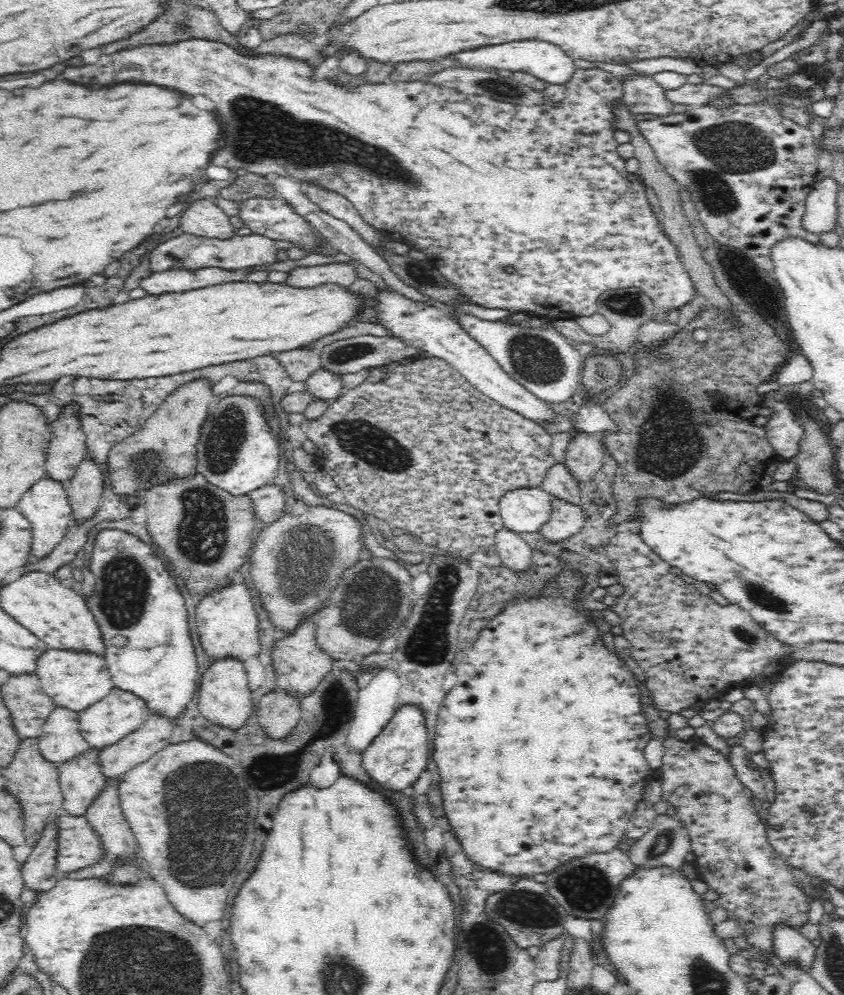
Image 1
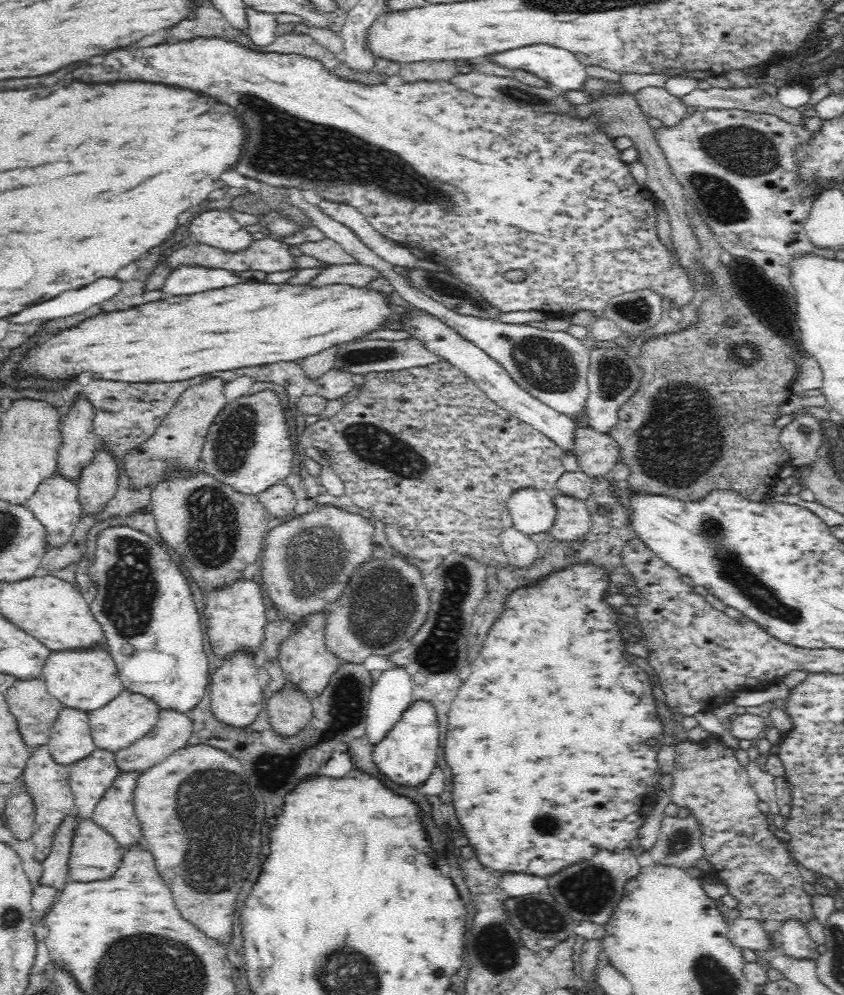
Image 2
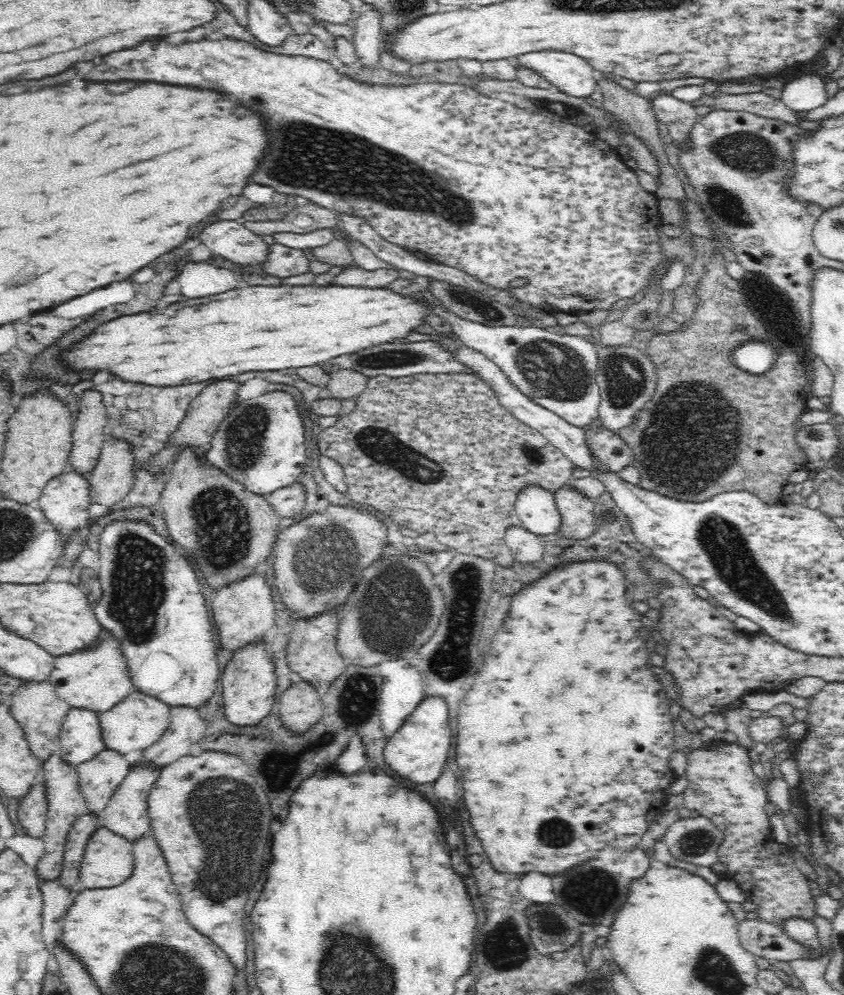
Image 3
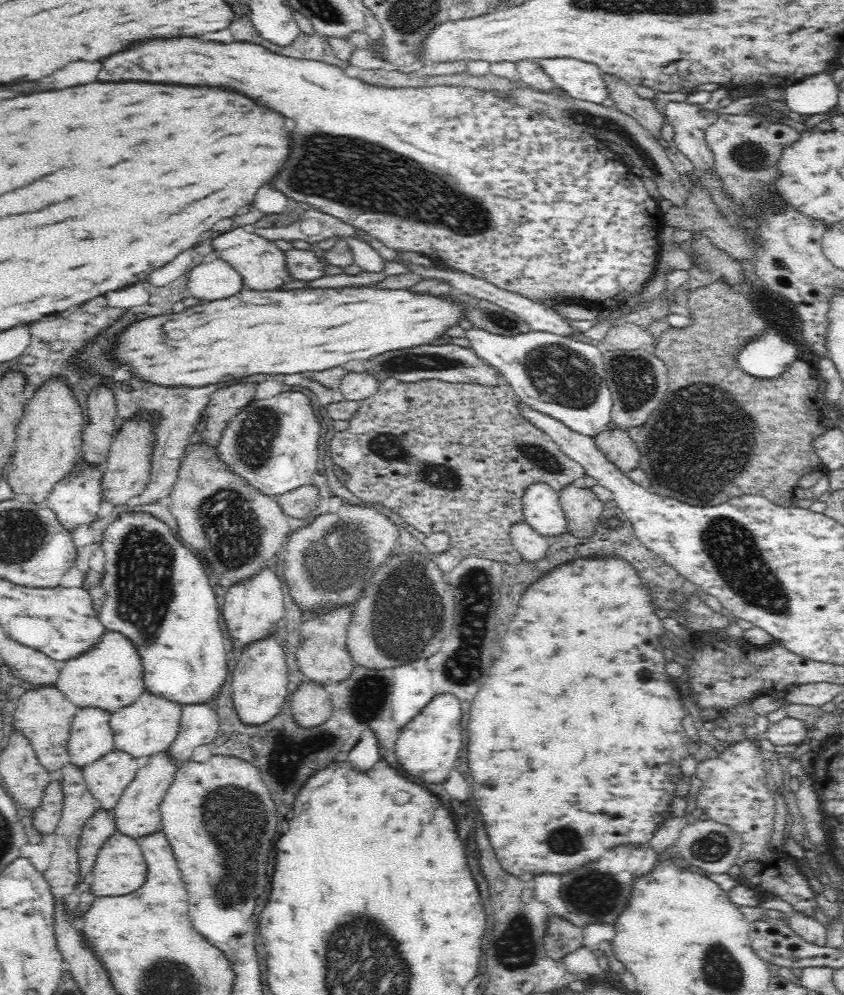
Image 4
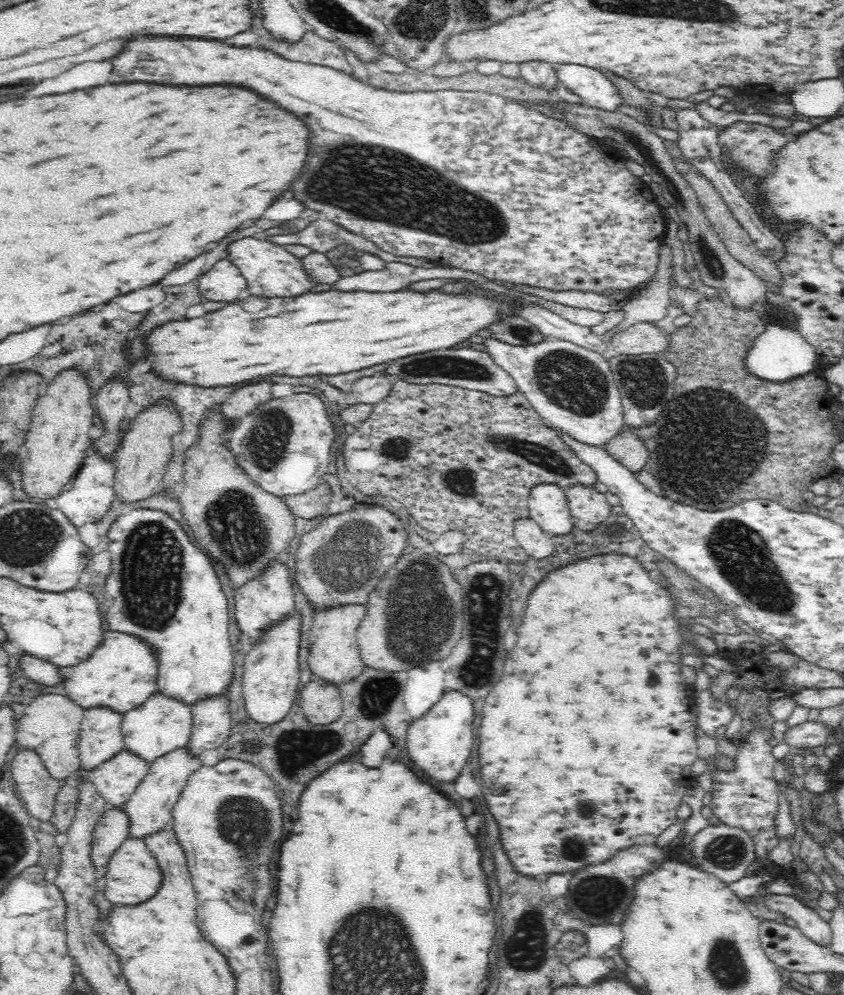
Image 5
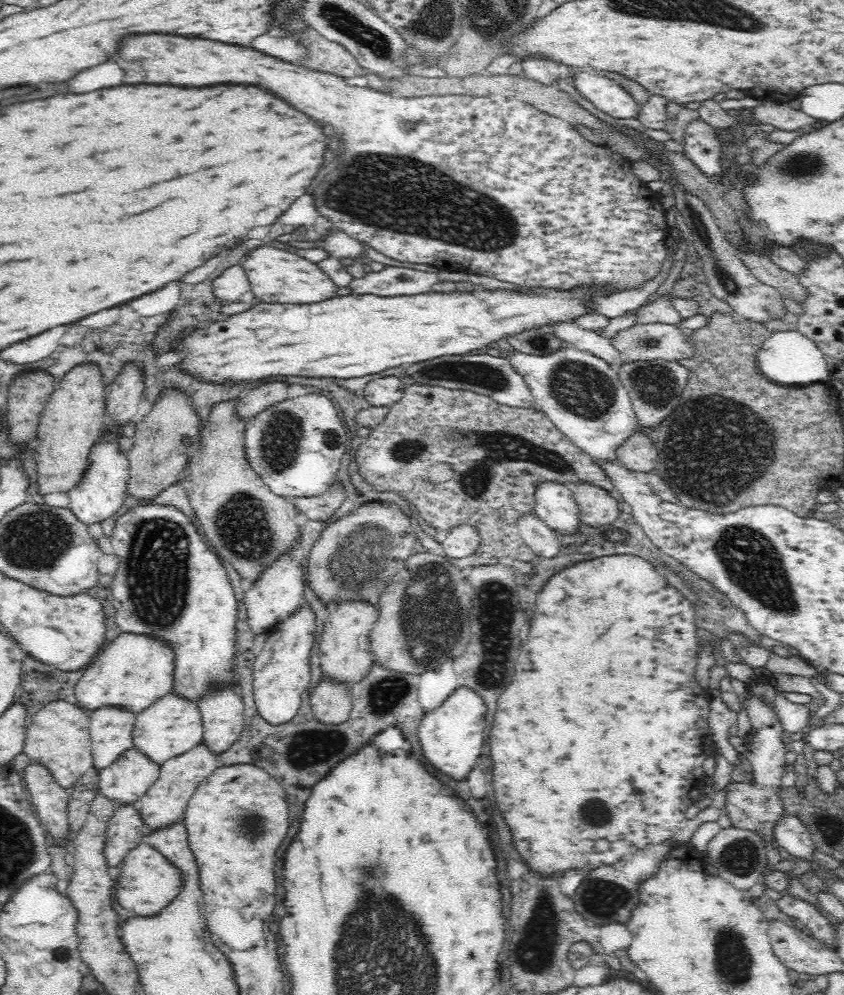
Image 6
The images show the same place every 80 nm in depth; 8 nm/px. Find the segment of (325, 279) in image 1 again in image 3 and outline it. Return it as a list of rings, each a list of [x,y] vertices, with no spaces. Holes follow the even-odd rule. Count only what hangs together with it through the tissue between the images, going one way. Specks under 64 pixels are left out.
[[[360,267],[344,268],[330,280],[330,285],[384,288],[386,284],[390,284],[390,281],[394,282],[398,278],[400,278],[400,273],[395,268],[377,268],[374,270]]]

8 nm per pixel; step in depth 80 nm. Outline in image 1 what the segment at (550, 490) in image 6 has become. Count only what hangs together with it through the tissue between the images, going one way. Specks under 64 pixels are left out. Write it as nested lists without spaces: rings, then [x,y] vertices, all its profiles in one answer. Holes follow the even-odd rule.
[[[520,487],[498,498],[498,516],[512,532],[537,532],[550,518],[552,497],[539,487]]]

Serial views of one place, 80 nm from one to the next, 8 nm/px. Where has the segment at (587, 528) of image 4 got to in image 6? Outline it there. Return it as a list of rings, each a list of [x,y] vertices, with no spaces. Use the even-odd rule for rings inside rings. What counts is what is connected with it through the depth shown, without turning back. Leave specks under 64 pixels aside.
[[[587,483],[568,485],[567,488],[578,507],[581,527],[612,524],[619,517],[619,502],[605,489]]]

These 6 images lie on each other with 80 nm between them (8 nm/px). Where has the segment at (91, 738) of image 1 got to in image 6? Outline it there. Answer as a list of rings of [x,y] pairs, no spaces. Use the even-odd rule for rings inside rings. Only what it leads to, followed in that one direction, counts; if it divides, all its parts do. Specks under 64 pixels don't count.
[[[175,694],[154,699],[147,707],[136,711],[131,728],[132,749],[136,749],[148,760],[161,765],[167,758],[175,757],[193,746],[201,739],[201,718],[196,701],[186,700]]]

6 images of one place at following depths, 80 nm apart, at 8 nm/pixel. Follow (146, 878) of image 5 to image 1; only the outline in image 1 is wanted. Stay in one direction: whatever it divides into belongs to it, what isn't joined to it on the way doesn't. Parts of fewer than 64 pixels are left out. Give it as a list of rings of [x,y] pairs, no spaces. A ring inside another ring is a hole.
[[[63,812],[54,816],[50,823],[55,826],[54,868],[57,872],[83,867],[101,857],[101,842],[82,815]]]

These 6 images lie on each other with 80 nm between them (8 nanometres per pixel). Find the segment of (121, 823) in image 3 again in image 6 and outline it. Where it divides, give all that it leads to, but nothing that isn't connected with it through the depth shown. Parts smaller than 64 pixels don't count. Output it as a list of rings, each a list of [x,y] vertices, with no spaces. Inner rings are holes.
[[[198,744],[175,757],[167,758],[159,765],[156,780],[146,787],[145,793],[130,803],[142,821],[144,836],[180,821],[185,802],[190,798],[197,782],[210,776],[209,772],[218,767],[219,755]]]

